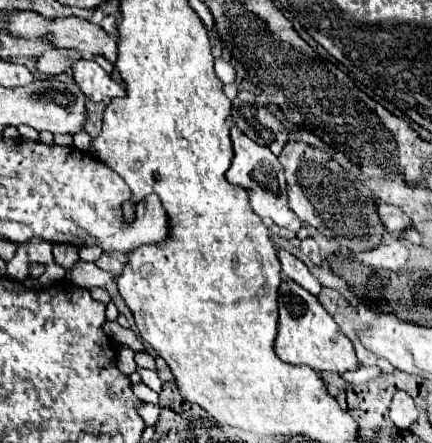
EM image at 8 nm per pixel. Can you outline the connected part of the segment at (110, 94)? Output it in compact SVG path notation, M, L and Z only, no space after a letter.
M79 59L73 63L73 77L83 95L95 103L109 105L115 97L125 97L125 87L115 83L93 59Z

